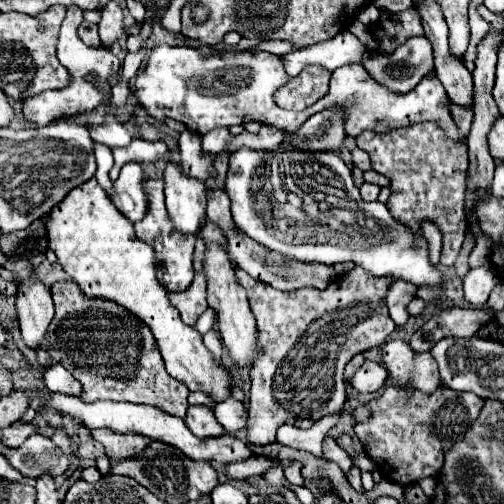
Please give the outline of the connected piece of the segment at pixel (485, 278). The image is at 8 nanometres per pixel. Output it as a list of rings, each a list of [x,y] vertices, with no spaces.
[[[489,264],[475,268],[475,270],[469,270],[469,274],[463,280],[465,298],[473,306],[483,306],[483,304],[487,304],[487,298],[489,298],[495,284],[499,284],[499,278]]]

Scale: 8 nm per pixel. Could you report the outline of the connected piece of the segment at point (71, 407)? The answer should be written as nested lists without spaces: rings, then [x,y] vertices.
[[[39,390],[43,402],[53,406],[57,412],[63,412],[77,420],[79,424],[85,424],[87,428],[111,428],[117,432],[139,432],[143,436],[149,436],[153,440],[165,442],[177,450],[181,450],[185,456],[191,460],[207,460],[207,462],[217,462],[217,464],[231,464],[231,462],[243,462],[253,456],[253,452],[247,448],[245,442],[241,442],[235,436],[219,436],[219,438],[207,438],[201,440],[197,438],[181,418],[175,418],[171,414],[161,412],[159,408],[145,406],[145,404],[129,404],[129,402],[95,402],[95,404],[85,404],[81,398],[75,396],[61,396],[61,394],[51,394],[45,390]]]

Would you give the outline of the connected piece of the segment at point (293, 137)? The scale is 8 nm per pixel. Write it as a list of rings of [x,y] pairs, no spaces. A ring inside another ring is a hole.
[[[323,110],[311,116],[295,134],[287,134],[285,142],[293,146],[311,146],[303,150],[311,152],[331,152],[343,146],[345,130],[343,130],[343,112],[337,110]]]

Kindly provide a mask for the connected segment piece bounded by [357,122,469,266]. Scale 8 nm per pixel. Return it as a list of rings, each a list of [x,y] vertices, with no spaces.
[[[429,122],[413,124],[413,126],[407,126],[407,128],[383,132],[383,134],[381,132],[363,132],[361,136],[357,136],[357,146],[371,156],[373,170],[383,174],[391,182],[391,186],[389,186],[391,188],[391,196],[389,196],[385,206],[389,208],[393,220],[401,220],[401,224],[409,224],[411,232],[417,232],[419,236],[423,236],[423,232],[421,232],[421,224],[423,222],[437,224],[437,228],[443,234],[441,264],[443,266],[453,266],[453,262],[455,262],[455,258],[457,258],[457,254],[461,250],[465,232],[467,232],[465,212],[463,212],[467,166],[469,166],[467,146],[459,144],[455,140],[449,140],[445,136],[445,132],[441,132],[441,128],[437,124],[429,124]]]

